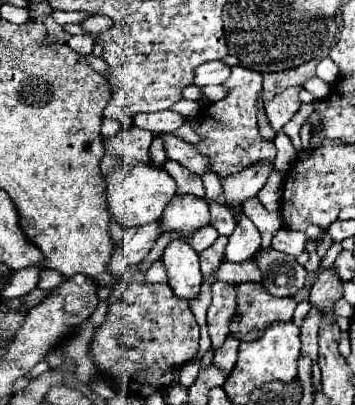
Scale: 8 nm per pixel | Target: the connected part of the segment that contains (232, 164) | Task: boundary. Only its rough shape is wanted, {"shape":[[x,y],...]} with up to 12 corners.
{"shape":[[235,66],[197,150],[229,176],[275,158],[257,130],[261,72]]}

